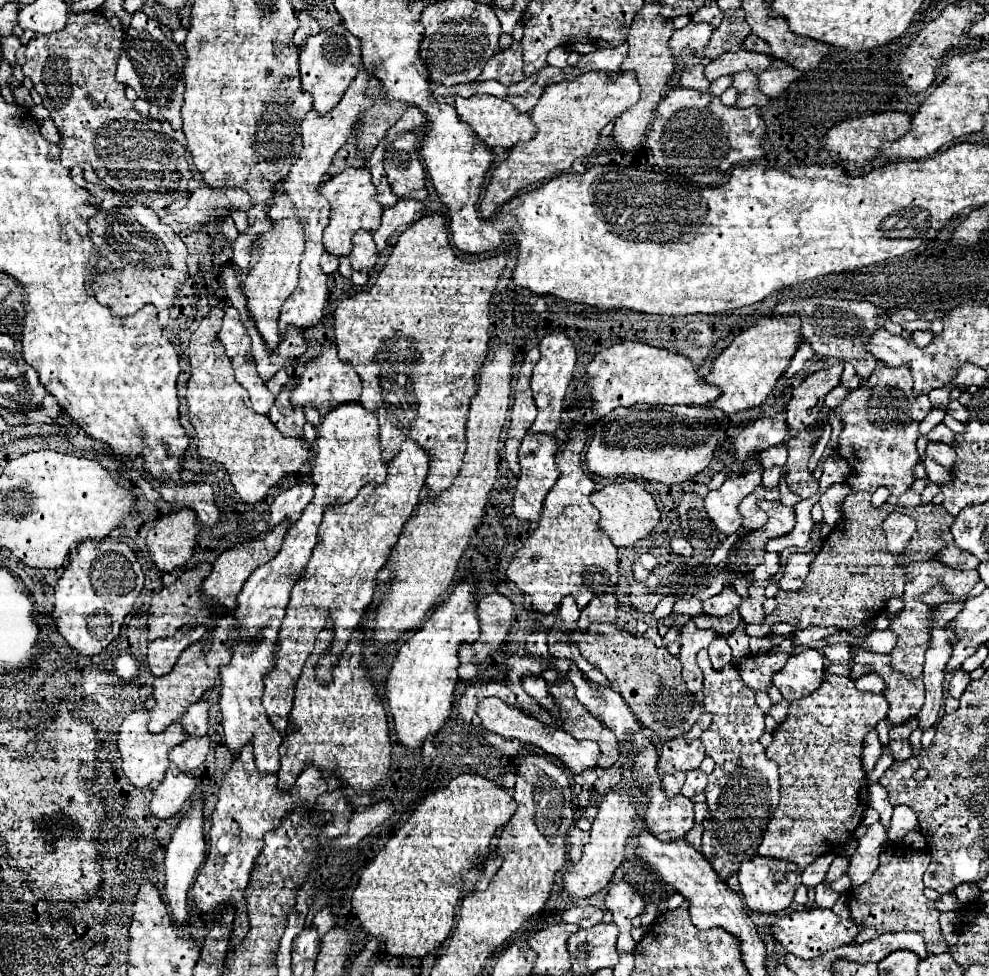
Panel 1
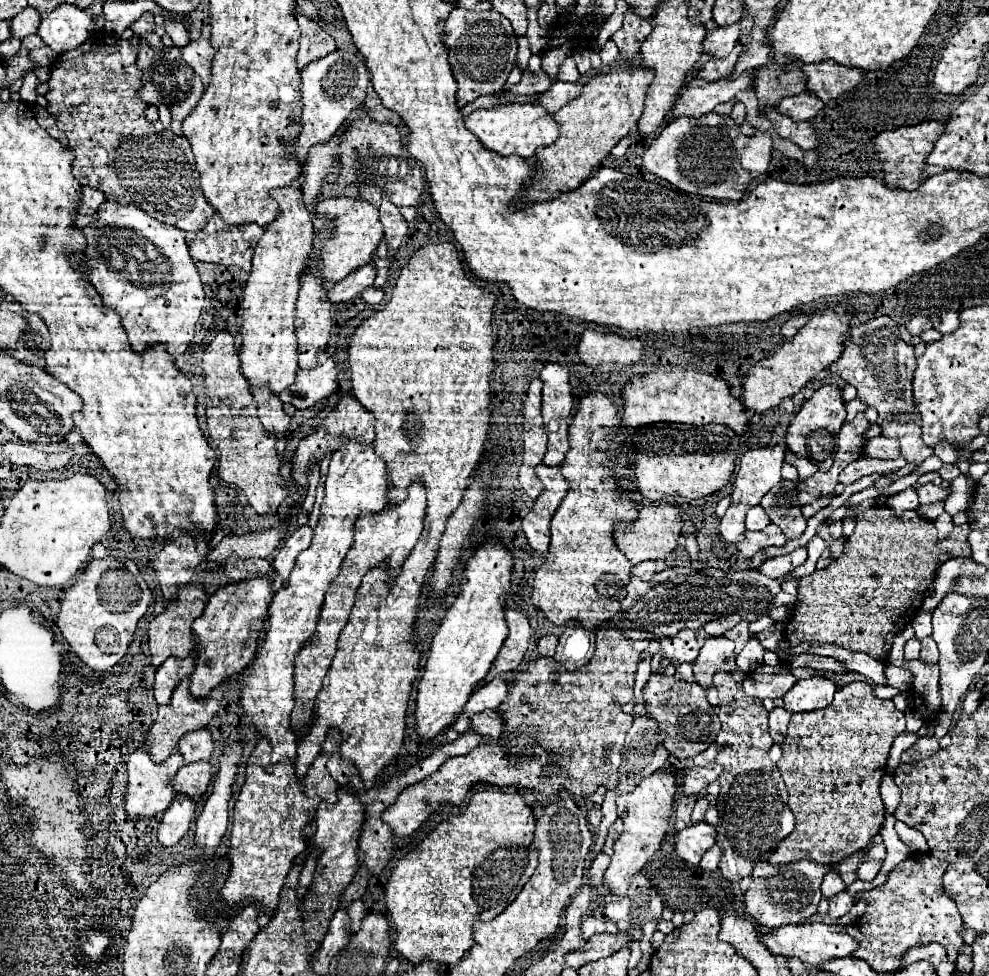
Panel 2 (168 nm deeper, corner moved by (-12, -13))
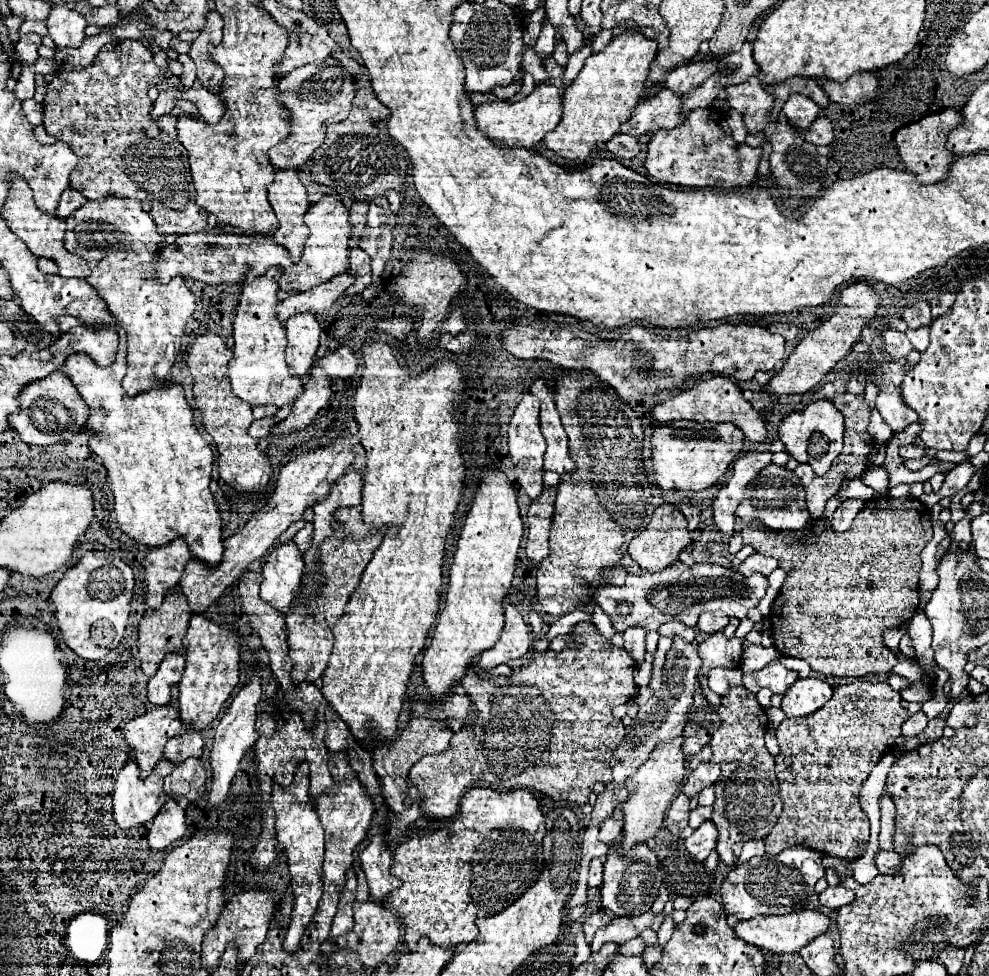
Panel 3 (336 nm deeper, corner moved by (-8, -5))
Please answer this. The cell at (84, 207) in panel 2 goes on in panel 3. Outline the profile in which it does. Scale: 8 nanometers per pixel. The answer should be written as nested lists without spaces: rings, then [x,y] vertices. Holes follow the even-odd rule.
[[[66,188],[64,194],[62,194],[62,198],[60,198],[60,204],[58,204],[58,208],[56,208],[56,216],[58,216],[58,218],[68,218],[68,216],[70,216],[76,208],[80,208],[84,202],[86,202],[86,198],[84,198],[78,190]]]

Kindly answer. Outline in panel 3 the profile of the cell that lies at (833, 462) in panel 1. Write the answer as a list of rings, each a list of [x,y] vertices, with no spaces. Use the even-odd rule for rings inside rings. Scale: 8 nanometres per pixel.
[[[752,554],[750,558],[746,558],[738,568],[736,572],[740,572],[740,576],[752,576],[752,574],[762,574],[762,576],[768,576],[772,570],[778,568],[778,562],[770,556],[762,556],[762,554]]]

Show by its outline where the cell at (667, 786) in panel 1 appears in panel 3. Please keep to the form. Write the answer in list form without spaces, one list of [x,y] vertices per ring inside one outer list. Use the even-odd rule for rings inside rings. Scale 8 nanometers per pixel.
[[[678,794],[678,796],[672,800],[672,804],[670,804],[668,812],[666,812],[666,820],[664,820],[666,828],[668,828],[672,834],[680,834],[680,832],[688,826],[688,814],[690,814],[688,804],[690,804],[690,798],[684,796],[684,794]]]

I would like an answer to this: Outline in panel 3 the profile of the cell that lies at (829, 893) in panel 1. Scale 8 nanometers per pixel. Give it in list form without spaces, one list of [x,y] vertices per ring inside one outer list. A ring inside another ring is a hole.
[[[828,886],[824,892],[818,894],[818,900],[820,900],[822,906],[826,906],[830,910],[838,910],[838,908],[842,908],[846,904],[852,904],[854,892],[852,890],[846,890],[844,886],[836,886],[836,888]]]

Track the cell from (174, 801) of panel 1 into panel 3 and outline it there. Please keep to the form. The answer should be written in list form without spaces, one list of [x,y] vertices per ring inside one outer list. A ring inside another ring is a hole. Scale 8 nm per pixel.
[[[168,800],[158,816],[152,820],[150,834],[148,834],[148,846],[152,852],[168,848],[172,842],[184,836],[186,830],[186,814],[180,808],[176,800]]]

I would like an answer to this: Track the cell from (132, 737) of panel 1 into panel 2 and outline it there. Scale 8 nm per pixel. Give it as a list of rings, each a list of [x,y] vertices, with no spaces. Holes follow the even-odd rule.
[[[144,746],[136,748],[132,754],[130,754],[130,760],[128,760],[128,790],[126,790],[126,812],[130,816],[158,816],[160,812],[164,812],[172,798],[176,796],[174,788],[172,788],[172,780],[178,772],[178,768],[184,764],[184,758],[180,754],[172,754],[168,756],[168,760],[156,764],[150,756],[148,756],[148,750]]]

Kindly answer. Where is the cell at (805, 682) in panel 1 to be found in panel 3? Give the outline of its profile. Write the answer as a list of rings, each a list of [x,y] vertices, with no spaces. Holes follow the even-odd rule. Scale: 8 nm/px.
[[[820,678],[796,680],[782,698],[782,710],[786,716],[808,716],[820,710],[832,698],[832,686]]]

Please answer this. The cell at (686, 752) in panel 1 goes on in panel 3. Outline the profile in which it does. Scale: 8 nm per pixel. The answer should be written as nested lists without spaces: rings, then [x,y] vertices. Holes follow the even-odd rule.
[[[712,762],[700,764],[700,766],[690,774],[688,782],[682,786],[682,792],[684,792],[688,798],[692,798],[692,796],[700,794],[702,788],[716,784],[718,778],[720,778],[720,766],[718,766],[718,764],[712,764]]]

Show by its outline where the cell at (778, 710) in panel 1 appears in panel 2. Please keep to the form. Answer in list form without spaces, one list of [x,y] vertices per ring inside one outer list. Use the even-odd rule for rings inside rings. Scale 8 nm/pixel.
[[[774,708],[770,712],[770,736],[776,744],[780,744],[784,740],[790,716],[792,716],[792,712],[788,712],[786,708]]]

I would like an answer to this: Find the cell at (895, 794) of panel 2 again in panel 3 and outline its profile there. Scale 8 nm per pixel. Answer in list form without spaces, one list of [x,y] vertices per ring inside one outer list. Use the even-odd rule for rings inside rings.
[[[882,796],[880,800],[880,834],[878,838],[879,848],[881,850],[892,851],[894,850],[894,804],[890,800],[890,796]]]

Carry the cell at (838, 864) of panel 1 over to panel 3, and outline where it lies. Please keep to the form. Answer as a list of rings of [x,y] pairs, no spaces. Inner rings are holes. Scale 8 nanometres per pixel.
[[[892,850],[892,852],[880,852],[876,856],[876,866],[882,874],[900,874],[902,868],[902,858]]]

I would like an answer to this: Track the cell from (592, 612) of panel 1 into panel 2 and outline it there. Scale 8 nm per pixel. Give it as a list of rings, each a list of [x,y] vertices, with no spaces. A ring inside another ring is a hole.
[[[606,628],[596,630],[595,650],[590,662],[576,672],[568,672],[560,668],[554,658],[538,658],[530,662],[528,670],[516,672],[516,676],[508,682],[506,700],[500,704],[500,714],[506,720],[506,730],[498,740],[486,738],[478,748],[474,748],[466,756],[448,758],[438,772],[428,776],[426,780],[408,786],[396,802],[386,810],[386,822],[394,828],[394,836],[410,836],[430,812],[438,808],[440,802],[452,802],[462,806],[466,800],[466,792],[476,782],[488,782],[498,786],[522,786],[522,788],[536,788],[542,794],[554,794],[560,788],[570,790],[574,796],[588,796],[598,786],[614,788],[618,782],[618,768],[620,768],[620,752],[624,746],[624,736],[632,726],[632,716],[622,712],[622,704],[632,702],[634,690],[634,672],[640,662],[640,654],[632,648],[634,640],[626,638],[620,628]],[[558,764],[562,772],[552,778],[544,778],[542,766]]]

